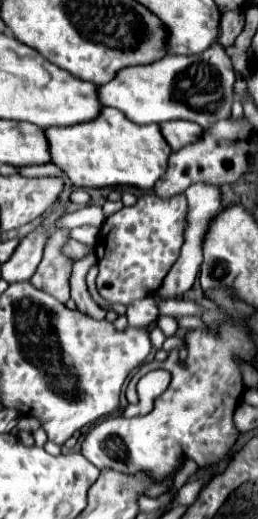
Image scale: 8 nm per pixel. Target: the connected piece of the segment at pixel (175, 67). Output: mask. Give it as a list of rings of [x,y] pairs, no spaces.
[[[216,41],[212,49],[206,49],[200,55],[192,57],[162,57],[148,65],[134,65],[120,69],[112,81],[98,85],[98,101],[102,105],[112,105],[120,109],[130,121],[134,123],[162,123],[172,119],[186,119],[198,123],[202,129],[206,129],[212,121],[218,121],[220,117],[230,117],[230,105],[234,101],[234,71],[232,61],[226,55],[224,47]]]

